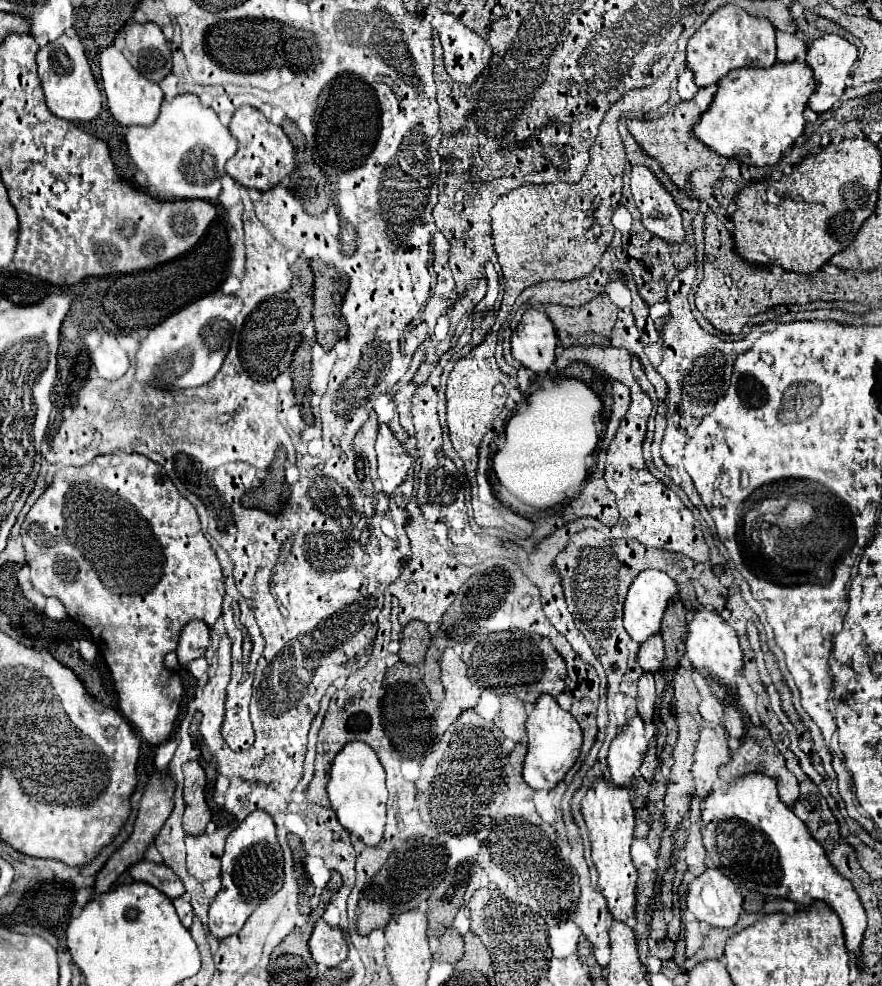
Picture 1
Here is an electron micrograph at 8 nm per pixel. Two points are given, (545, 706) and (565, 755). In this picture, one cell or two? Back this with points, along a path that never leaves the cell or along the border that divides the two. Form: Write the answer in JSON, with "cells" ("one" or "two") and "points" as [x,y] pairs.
{"cells":"one","points":[[548,728]]}

